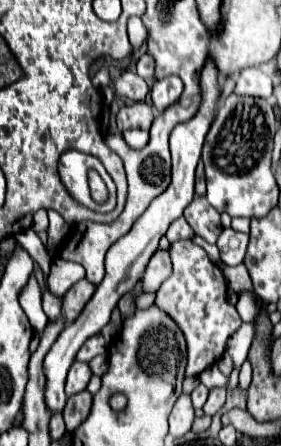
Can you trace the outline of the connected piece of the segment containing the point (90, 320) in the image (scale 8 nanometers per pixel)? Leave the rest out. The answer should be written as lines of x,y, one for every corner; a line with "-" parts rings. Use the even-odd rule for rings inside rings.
208,62
202,70
202,106
198,110
198,114
184,122
178,124
176,130
172,130
170,134
170,152
172,152
172,182
166,188
166,192
162,192
158,198
152,200
152,204
146,208
146,212
136,220
136,224
132,226
132,230
122,236
106,254
106,276
104,280
98,284
96,294
90,298
88,306
82,310
82,314
76,318
74,324
66,326
64,332
58,336
58,340
54,342
54,346
50,348
50,352
44,358
44,374
46,374
46,390
44,390
44,402
48,406
50,414
62,412
64,410
64,402
66,402
66,394
64,394
64,384
66,384
66,374
72,366
72,362
76,360
76,354
80,350
80,346
94,334
98,334
108,322
110,322
110,314
112,310
118,306
118,300
128,294
128,290
132,290
132,286
136,286
136,282
142,278
152,254
158,250
158,242
160,238
166,234
168,226
182,216
184,208
188,206
188,202
192,202
194,198
194,170
196,164
200,160
200,150
204,144
204,136
214,120
216,114
216,100
220,94
220,84
218,84
218,70
212,62

